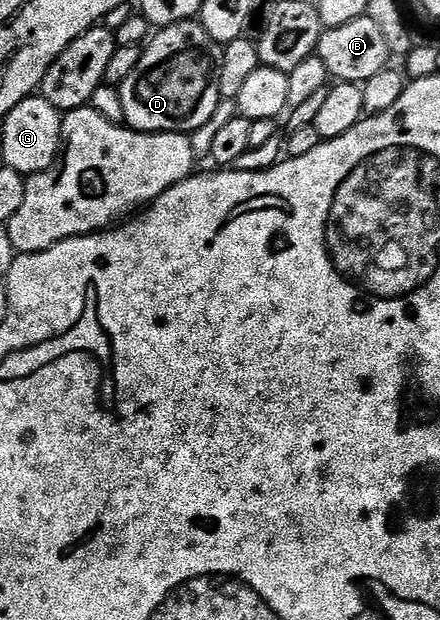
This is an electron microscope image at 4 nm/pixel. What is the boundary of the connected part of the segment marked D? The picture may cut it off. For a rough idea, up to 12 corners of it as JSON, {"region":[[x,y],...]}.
{"region":[[162,27],[121,83],[126,125],[191,136],[221,101],[223,47]]}

